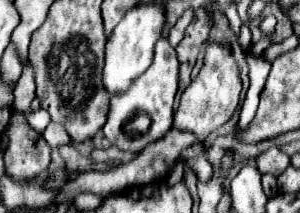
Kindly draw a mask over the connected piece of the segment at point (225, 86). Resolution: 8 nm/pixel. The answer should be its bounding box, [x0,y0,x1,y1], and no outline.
[174,42,242,140]

